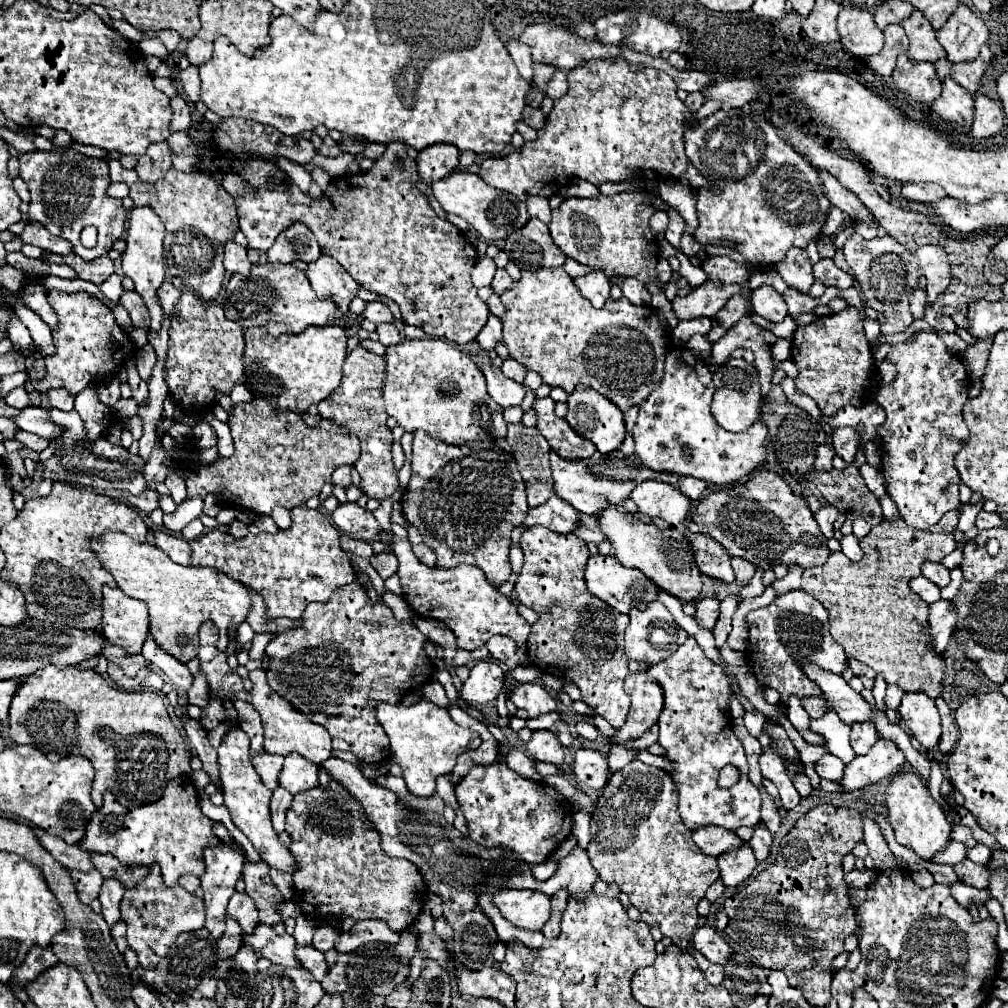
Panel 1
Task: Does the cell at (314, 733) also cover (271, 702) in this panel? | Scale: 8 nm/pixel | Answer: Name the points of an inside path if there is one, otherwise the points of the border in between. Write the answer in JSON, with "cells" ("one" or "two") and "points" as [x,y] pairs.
{"cells":"one","points":[[293,720]]}

